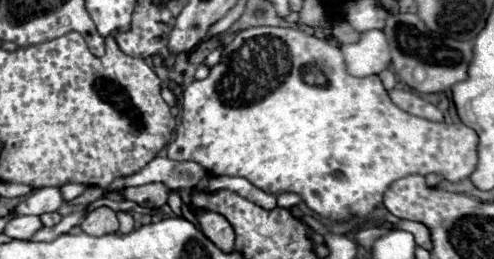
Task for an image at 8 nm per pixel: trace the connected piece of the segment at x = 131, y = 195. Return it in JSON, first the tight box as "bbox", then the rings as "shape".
{"bbox":[120,183,168,209],"shape":[[[150,183],[150,185],[142,185],[142,187],[124,187],[120,193],[124,199],[134,201],[148,209],[154,209],[154,207],[158,209],[158,207],[166,205],[166,201],[168,201],[168,191],[160,183]]]}

